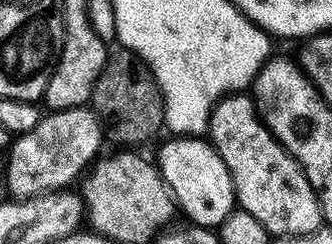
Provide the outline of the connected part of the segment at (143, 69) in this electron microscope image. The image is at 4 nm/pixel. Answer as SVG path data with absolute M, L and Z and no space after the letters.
M133 52L118 53L106 64L92 103L110 141L118 140L121 146L137 146L133 144L145 144L165 128L165 98L157 79L141 59Z

